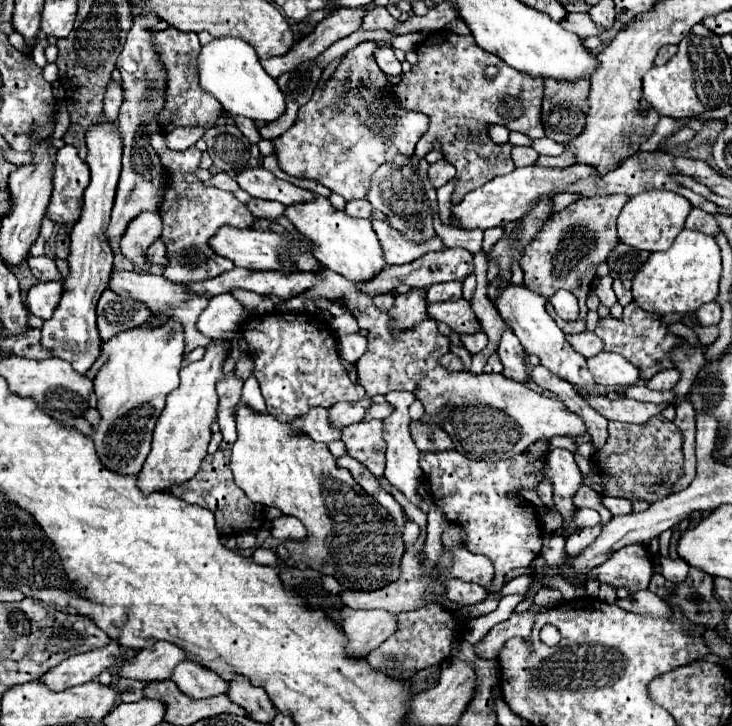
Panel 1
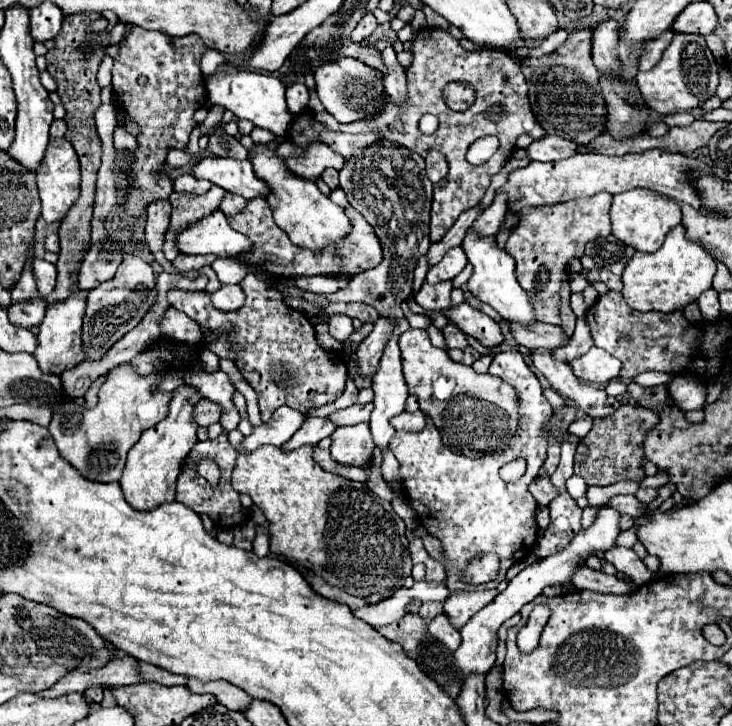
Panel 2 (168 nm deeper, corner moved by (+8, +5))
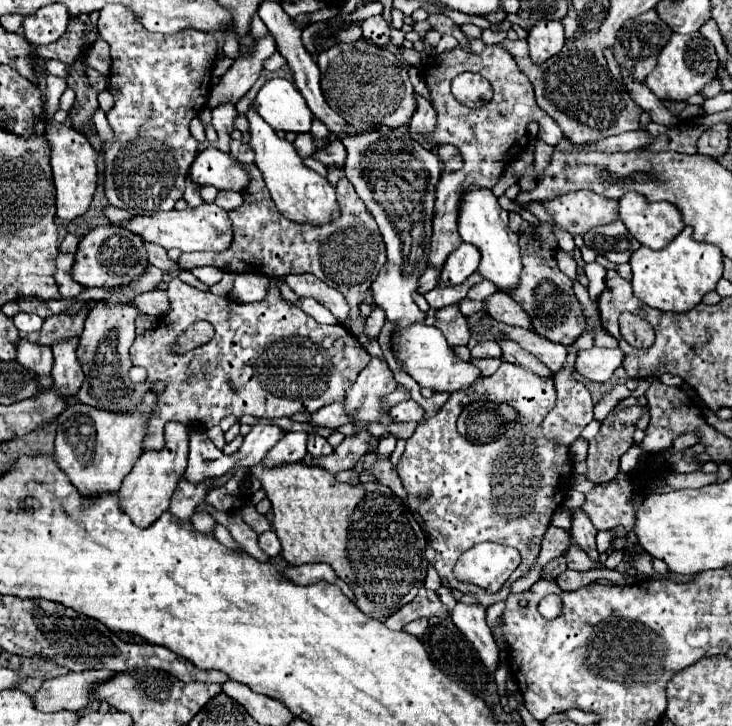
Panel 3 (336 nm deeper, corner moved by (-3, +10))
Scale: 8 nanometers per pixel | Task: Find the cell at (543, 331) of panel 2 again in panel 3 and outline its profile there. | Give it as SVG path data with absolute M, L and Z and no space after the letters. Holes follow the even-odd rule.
M495 292L485 298L485 310L499 322L509 326L531 328L531 320L523 314L523 308L505 292Z

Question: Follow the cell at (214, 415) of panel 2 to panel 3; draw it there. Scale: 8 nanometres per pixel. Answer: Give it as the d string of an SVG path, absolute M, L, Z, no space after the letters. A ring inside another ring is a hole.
M173 278L167 296L169 312L153 330L139 334L131 346L133 366L147 368L151 384L165 384L165 390L157 392L159 398L149 416L143 450L163 450L167 422L181 422L185 426L197 422L203 428L211 428L229 414L237 418L243 414L289 418L305 410L313 414L327 404L343 402L347 386L355 382L371 360L345 326L319 324L297 306L281 300L277 286L269 290L265 302L241 304L229 296L201 292ZM197 320L207 320L215 326L211 342L187 354L173 354L171 344L175 338ZM225 382L233 396L225 396Z

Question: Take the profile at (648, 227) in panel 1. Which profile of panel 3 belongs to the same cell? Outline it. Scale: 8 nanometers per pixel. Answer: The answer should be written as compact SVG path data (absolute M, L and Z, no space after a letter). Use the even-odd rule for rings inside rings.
M627 192L619 200L619 216L643 246L657 250L665 248L685 228L669 202L647 202L637 192Z

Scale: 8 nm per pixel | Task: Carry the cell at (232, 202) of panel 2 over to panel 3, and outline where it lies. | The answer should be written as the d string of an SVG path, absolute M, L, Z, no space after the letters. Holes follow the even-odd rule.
M221 190L215 198L215 204L223 210L235 210L235 206L243 204L243 198L239 192L231 192L231 190Z

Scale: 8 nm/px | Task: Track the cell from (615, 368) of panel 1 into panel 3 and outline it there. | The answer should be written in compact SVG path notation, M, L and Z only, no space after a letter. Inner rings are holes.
M589 348L579 350L575 360L575 372L585 376L591 382L607 382L613 372L623 364L621 348Z

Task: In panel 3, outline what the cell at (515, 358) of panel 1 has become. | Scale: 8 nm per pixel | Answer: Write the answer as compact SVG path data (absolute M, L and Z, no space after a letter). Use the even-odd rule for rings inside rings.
M501 362L493 376L479 378L471 388L453 392L443 408L423 420L407 440L397 470L407 490L409 510L419 514L427 542L435 550L433 568L449 582L449 588L473 594L473 586L457 586L453 566L465 550L483 540L519 550L521 564L509 582L533 568L543 534L551 524L553 512L563 506L573 474L569 446L557 444L541 432L541 422L553 410L555 400L553 380L535 378L531 370ZM485 400L513 406L517 420L509 422L507 430L489 444L463 446L463 436L455 430L455 422L467 404ZM423 490L429 490L429 498L419 502L417 494Z

